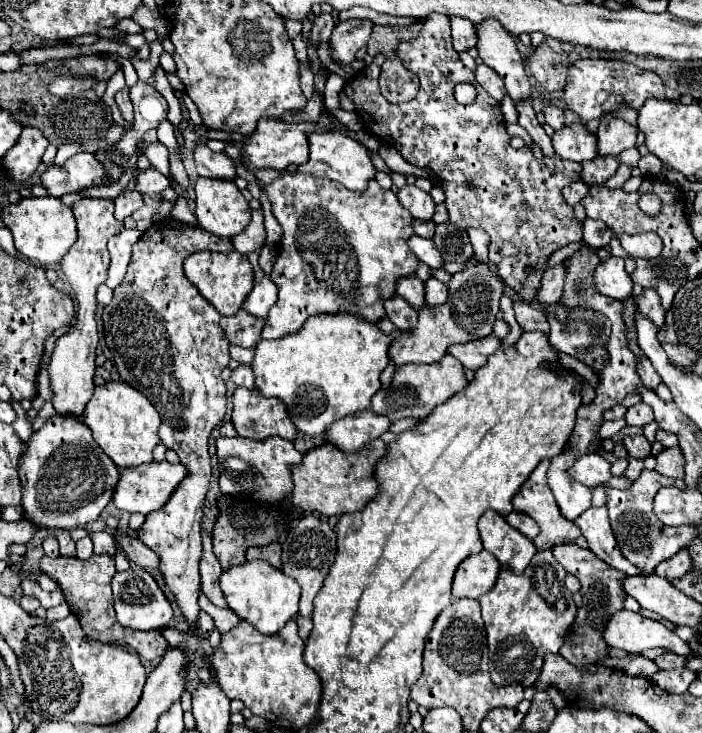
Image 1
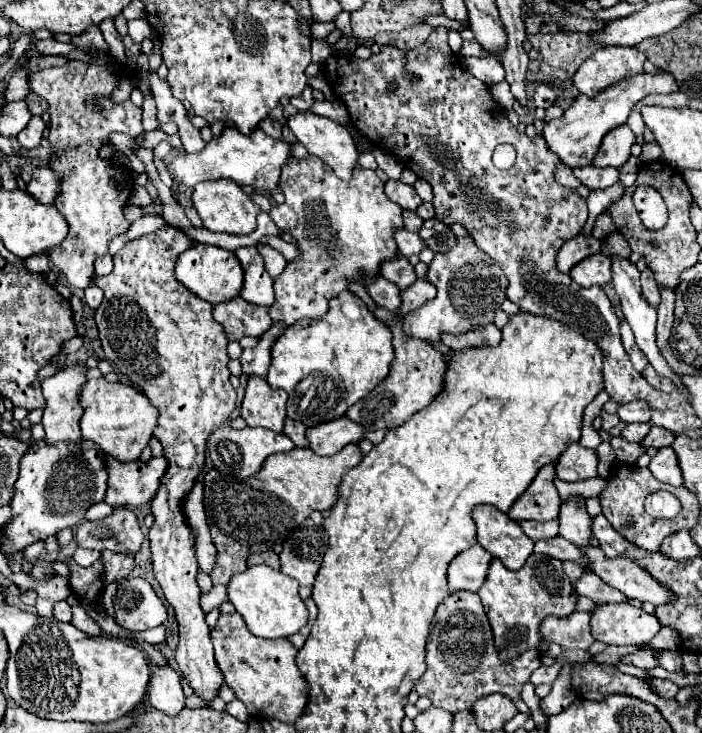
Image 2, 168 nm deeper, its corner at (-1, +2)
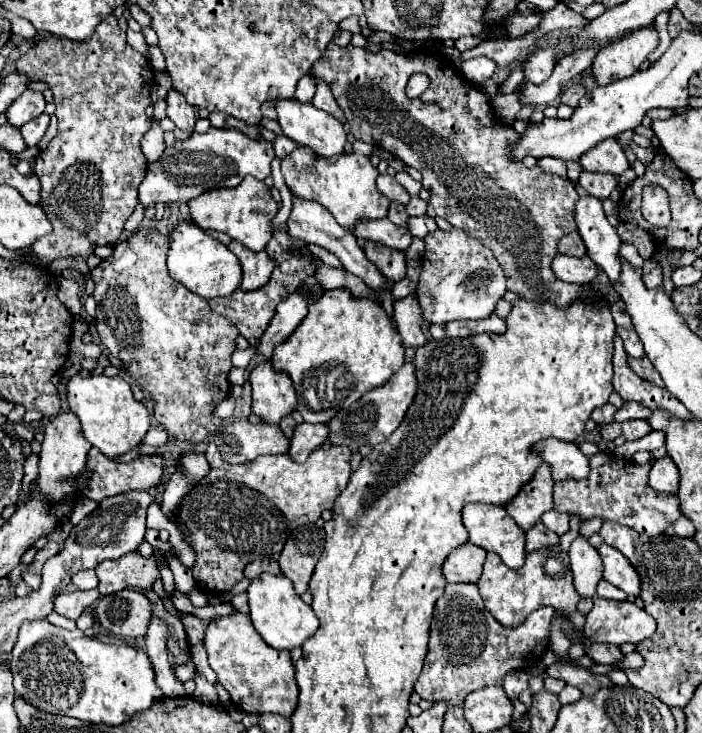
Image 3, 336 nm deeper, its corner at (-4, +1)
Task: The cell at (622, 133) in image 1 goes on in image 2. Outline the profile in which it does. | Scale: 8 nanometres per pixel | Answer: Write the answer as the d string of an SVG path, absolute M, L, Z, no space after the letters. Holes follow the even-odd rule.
M619 125L617 129L611 129L601 149L593 161L595 167L621 167L631 157L631 145L635 143L635 135L627 125Z

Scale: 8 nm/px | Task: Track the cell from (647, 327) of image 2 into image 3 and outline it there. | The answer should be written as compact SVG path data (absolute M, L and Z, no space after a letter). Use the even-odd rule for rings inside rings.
M596 196L578 198L574 218L588 256L598 264L598 268L608 274L612 282L616 282L616 278L620 276L618 252L622 240L618 238L616 229L606 220L602 200L598 200Z

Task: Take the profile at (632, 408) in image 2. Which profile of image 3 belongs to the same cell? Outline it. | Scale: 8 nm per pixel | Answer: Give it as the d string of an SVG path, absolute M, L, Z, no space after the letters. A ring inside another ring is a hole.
M624 402L624 406L618 408L616 414L614 414L614 422L634 420L634 418L642 418L642 420L646 420L650 414L652 414L652 412L650 412L646 406L638 404L638 402Z

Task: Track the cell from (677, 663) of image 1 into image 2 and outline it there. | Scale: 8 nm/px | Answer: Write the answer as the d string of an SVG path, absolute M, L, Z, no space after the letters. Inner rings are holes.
M637 651L633 655L627 655L623 659L623 663L629 663L629 665L641 667L641 669L655 669L659 665L659 659L657 659L655 651Z

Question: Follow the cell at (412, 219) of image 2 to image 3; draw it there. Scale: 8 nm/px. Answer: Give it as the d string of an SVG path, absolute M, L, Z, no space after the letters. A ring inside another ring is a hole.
M390 202L390 210L388 210L388 220L390 222L394 222L396 226L406 226L408 218L410 216L406 214L406 210L404 210L404 206L400 202Z

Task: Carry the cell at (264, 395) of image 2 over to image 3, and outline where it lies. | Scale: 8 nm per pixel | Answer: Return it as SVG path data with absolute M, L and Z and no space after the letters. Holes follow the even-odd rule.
M260 362L250 372L252 384L252 412L266 424L280 424L280 420L296 408L296 394L288 374L274 370L270 362Z

